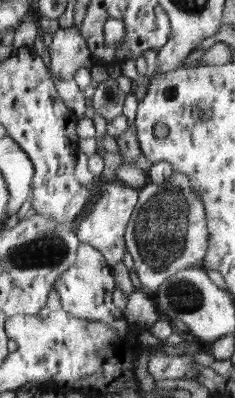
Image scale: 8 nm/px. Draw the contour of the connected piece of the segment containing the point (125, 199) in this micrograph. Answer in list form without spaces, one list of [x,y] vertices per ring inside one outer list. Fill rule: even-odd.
[[[101,177],[98,198],[92,203],[92,210],[79,222],[76,233],[82,243],[90,243],[107,258],[110,266],[124,262],[126,252],[129,252],[126,233],[134,209],[139,201],[140,190],[127,185],[120,180],[106,180]]]

